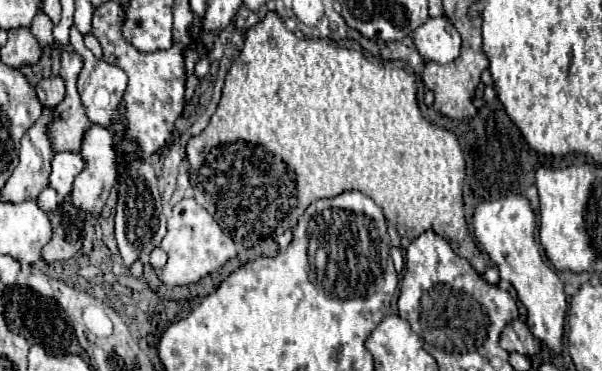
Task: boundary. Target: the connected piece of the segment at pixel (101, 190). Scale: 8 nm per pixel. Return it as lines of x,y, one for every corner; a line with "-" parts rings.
92,125
90,129
86,129
86,135
82,139
82,147
80,147
80,155
82,159
86,159
86,167
82,169
82,173
78,175
78,179
74,179
74,187
70,191
70,195
64,197
64,203
74,203
74,207
78,207
78,211
82,211
82,215
86,217
98,217
102,207
106,205
106,199
110,195
110,189
116,183
118,171
116,171
116,135
102,127
102,125

